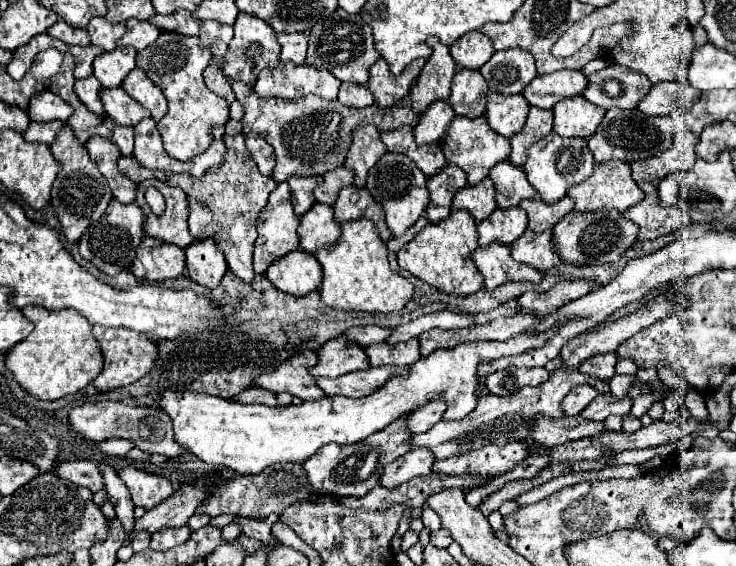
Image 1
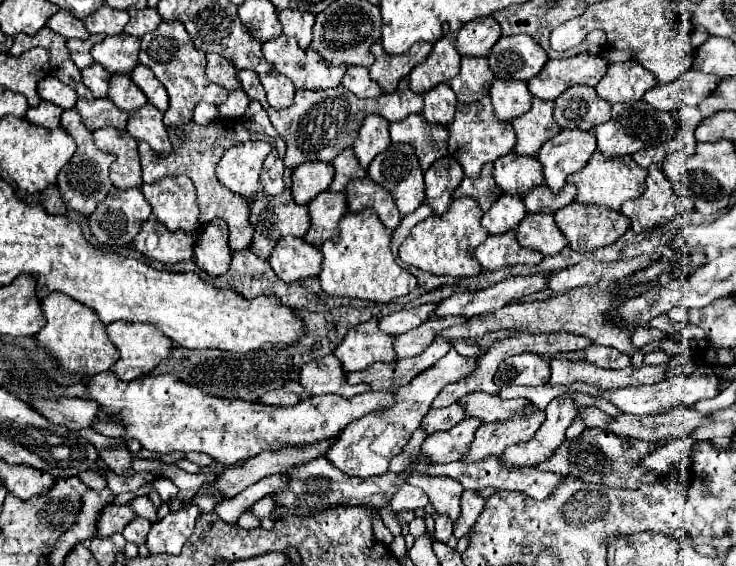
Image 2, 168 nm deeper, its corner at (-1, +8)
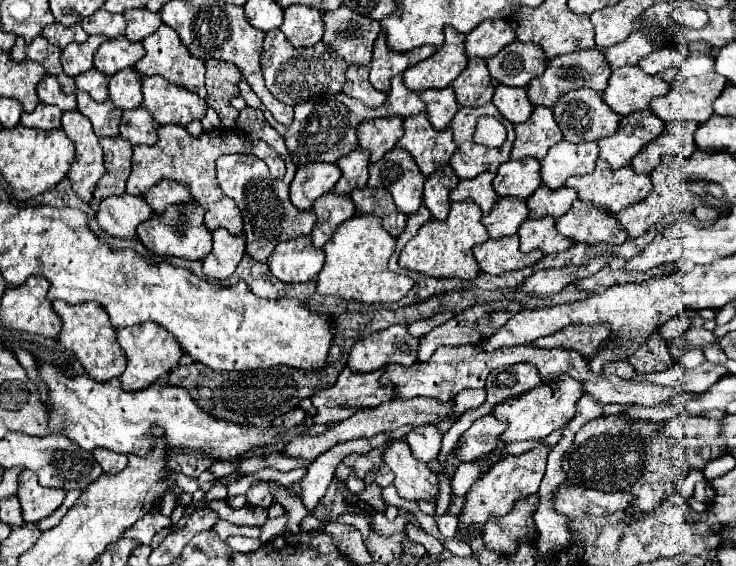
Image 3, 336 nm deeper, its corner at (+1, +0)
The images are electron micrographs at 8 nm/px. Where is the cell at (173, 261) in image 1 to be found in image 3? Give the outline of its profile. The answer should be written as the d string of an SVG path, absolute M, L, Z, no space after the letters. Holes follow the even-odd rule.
M190 200L186 204L180 206L188 206L186 208L168 208L164 214L152 214L150 220L142 222L138 226L138 240L152 252L152 254L160 254L160 256L176 256L176 258L186 258L186 260L202 260L204 256L210 254L212 248L212 234L204 228L204 212L206 208L202 208L196 200Z

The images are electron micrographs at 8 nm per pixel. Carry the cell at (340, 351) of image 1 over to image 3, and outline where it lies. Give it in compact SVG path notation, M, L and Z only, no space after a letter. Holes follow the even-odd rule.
M396 324L358 340L350 352L348 366L354 372L374 372L388 364L410 366L418 362L416 354L418 338L414 338L406 326Z

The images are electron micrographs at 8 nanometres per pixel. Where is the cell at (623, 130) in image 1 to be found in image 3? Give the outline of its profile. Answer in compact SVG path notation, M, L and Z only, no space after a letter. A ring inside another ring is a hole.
M650 110L632 112L626 118L622 118L620 128L614 136L602 138L598 142L600 158L606 160L614 170L628 166L632 158L638 154L638 150L642 150L648 142L656 140L656 136L662 130L664 122Z

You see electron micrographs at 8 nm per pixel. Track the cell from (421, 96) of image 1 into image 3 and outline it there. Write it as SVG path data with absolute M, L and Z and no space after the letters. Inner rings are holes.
M444 28L444 46L436 50L428 60L422 60L404 72L404 82L414 92L428 88L446 88L466 68L468 58L464 50L464 34L454 28Z

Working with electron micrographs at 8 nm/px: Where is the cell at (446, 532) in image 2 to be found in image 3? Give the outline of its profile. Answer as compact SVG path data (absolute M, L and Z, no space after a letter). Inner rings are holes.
M450 514L440 516L438 518L438 528L440 528L444 538L454 538L456 528L458 528L458 516L450 516Z

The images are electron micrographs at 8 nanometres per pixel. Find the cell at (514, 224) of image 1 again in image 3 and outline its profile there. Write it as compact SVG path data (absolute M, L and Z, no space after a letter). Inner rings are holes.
M498 198L496 206L492 208L492 212L488 216L484 216L482 224L486 226L490 238L498 240L498 238L516 234L526 218L528 218L526 200Z

